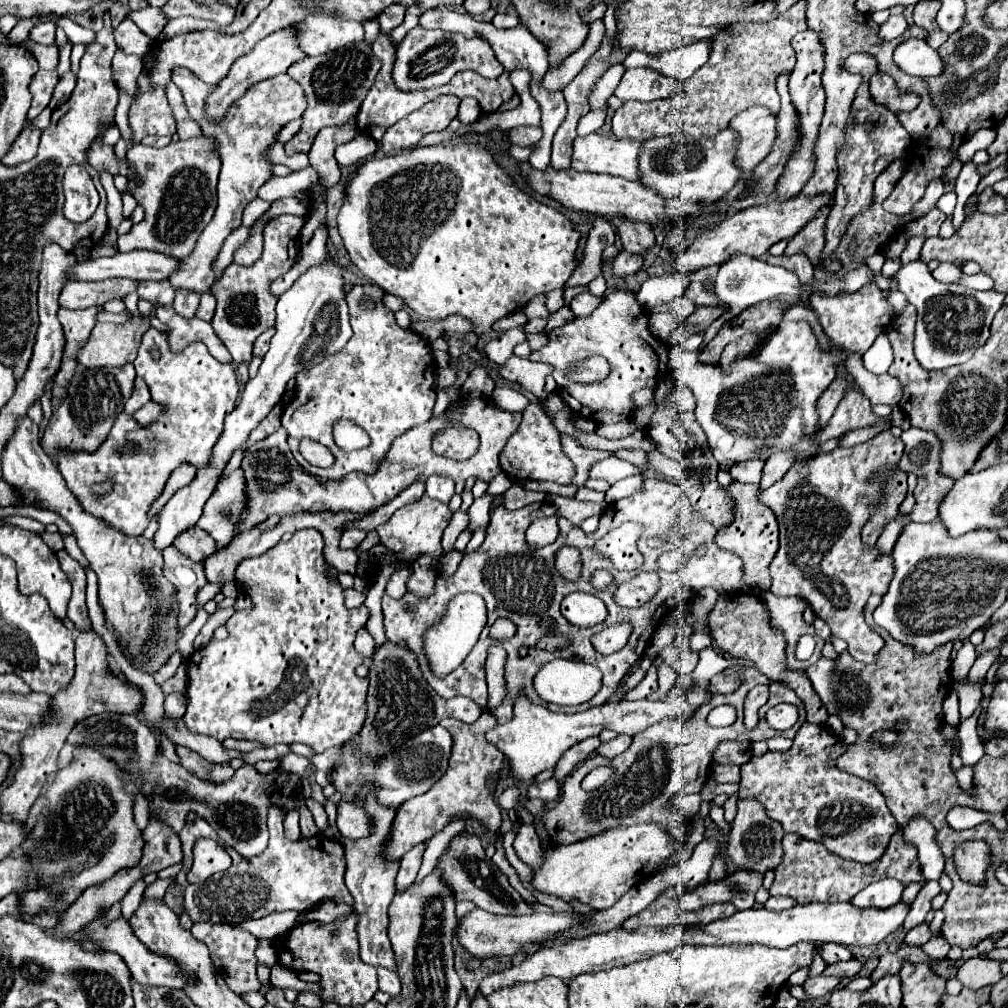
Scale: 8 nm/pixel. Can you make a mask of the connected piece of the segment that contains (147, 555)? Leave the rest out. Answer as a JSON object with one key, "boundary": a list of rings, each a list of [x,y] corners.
{"boundary":[[[29,417],[27,423],[19,423],[19,431],[15,431],[15,439],[7,443],[1,461],[3,481],[17,489],[21,503],[53,511],[73,527],[73,535],[77,537],[81,551],[99,577],[99,601],[107,621],[121,633],[121,637],[129,643],[129,651],[147,667],[147,671],[157,671],[177,651],[179,639],[175,609],[171,603],[175,589],[163,577],[161,549],[145,537],[123,535],[109,527],[103,519],[87,513],[79,499],[69,491],[59,467],[53,465],[41,449],[39,427]]]}

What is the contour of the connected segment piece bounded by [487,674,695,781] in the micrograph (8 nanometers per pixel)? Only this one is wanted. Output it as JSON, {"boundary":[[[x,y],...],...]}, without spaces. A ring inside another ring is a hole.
{"boundary":[[[681,675],[671,689],[671,693],[661,701],[609,701],[599,707],[591,707],[583,713],[553,713],[547,707],[527,703],[527,699],[519,697],[519,703],[515,703],[515,715],[509,723],[497,725],[487,733],[487,739],[509,759],[509,775],[515,781],[531,781],[541,771],[553,769],[555,763],[561,759],[561,755],[573,747],[575,743],[597,737],[603,729],[611,729],[615,733],[627,733],[635,735],[643,729],[647,729],[651,723],[657,723],[659,719],[689,719],[693,715],[693,707],[685,699],[685,691],[694,685],[692,675]]]}

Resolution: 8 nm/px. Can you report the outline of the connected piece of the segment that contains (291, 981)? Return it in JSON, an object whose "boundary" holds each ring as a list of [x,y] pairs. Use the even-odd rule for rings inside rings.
{"boundary":[[[275,965],[273,969],[271,969],[271,985],[275,985],[275,987],[281,987],[281,989],[287,989],[287,987],[291,987],[291,989],[297,989],[299,993],[305,993],[305,991],[309,991],[309,993],[315,993],[315,995],[319,995],[319,983],[305,983],[305,981],[301,981],[299,977],[297,977],[297,973],[295,971],[291,971],[291,969],[287,969],[287,967],[279,967],[279,965]]]}

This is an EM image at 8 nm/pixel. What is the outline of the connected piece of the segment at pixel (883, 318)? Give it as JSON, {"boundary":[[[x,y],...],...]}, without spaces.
{"boundary":[[[867,283],[865,287],[861,287],[859,291],[849,293],[849,295],[847,293],[839,293],[839,295],[815,293],[809,303],[811,303],[813,311],[817,313],[825,335],[843,353],[851,353],[851,351],[865,353],[871,347],[871,343],[875,341],[875,337],[879,333],[883,333],[891,321],[889,305],[885,299],[881,299],[881,291],[875,283]]]}

